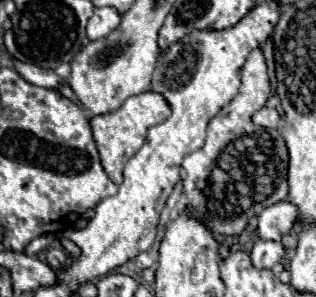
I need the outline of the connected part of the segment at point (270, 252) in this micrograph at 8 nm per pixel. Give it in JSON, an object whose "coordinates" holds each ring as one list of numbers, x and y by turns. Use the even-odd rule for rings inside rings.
{"coordinates":[[258,239,252,247,252,263,258,269,270,269,274,263,280,263,284,257,286,249,280,241,266,241,266,239]]}

